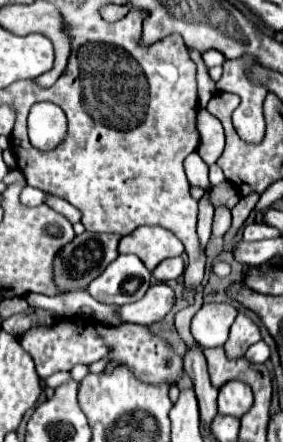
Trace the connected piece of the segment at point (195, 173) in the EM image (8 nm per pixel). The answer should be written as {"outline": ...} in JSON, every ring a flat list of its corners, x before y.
{"outline":[[191,153,187,159,185,159,185,173,187,173,187,179,191,185,197,185,201,187,203,191,209,191,211,189,211,183,209,183,209,167,205,165,205,161,199,157,199,153]]}

